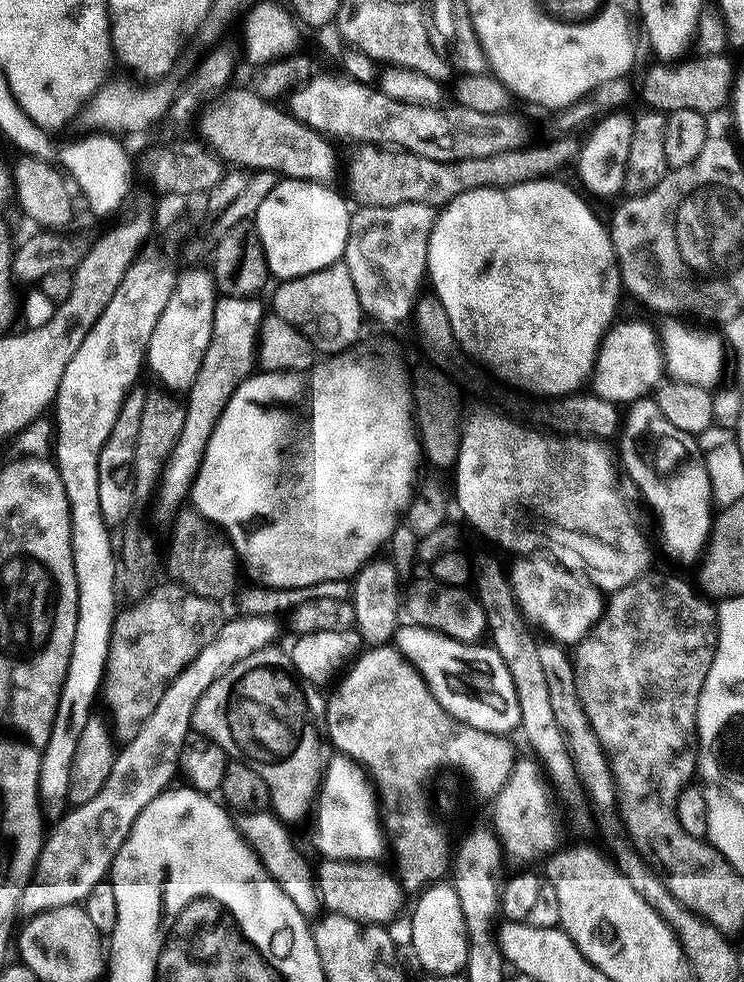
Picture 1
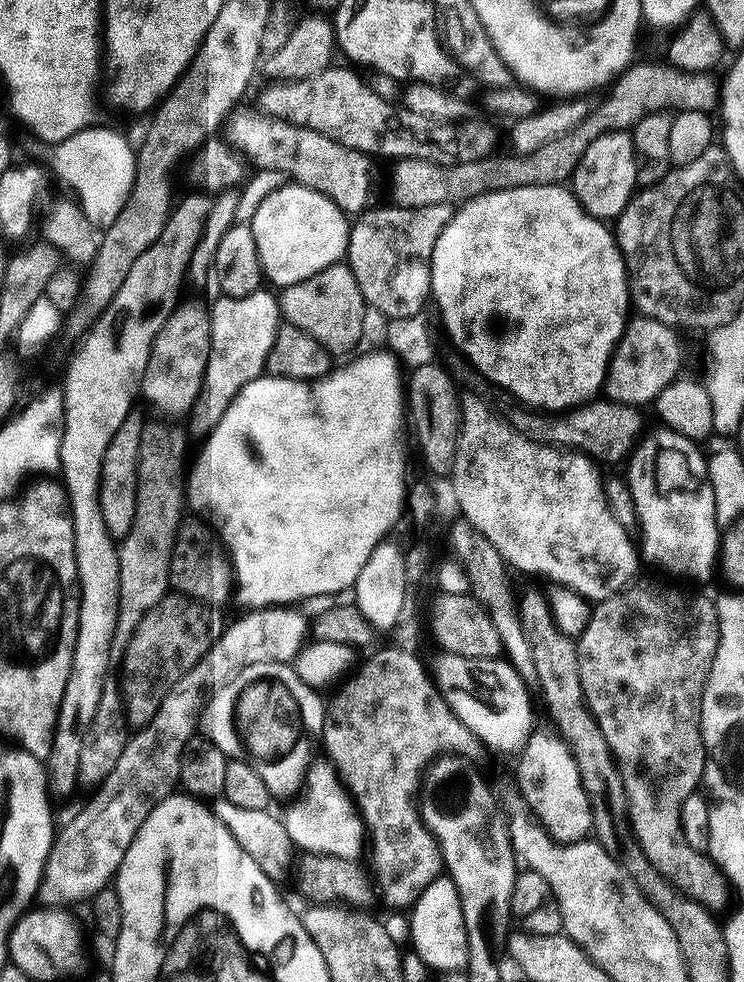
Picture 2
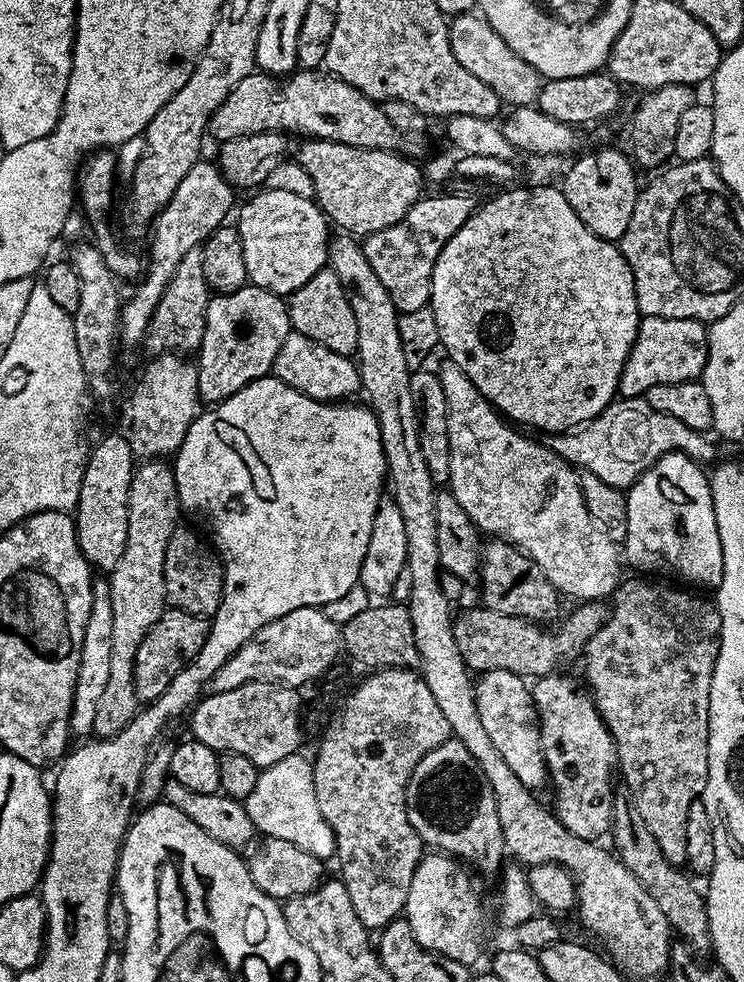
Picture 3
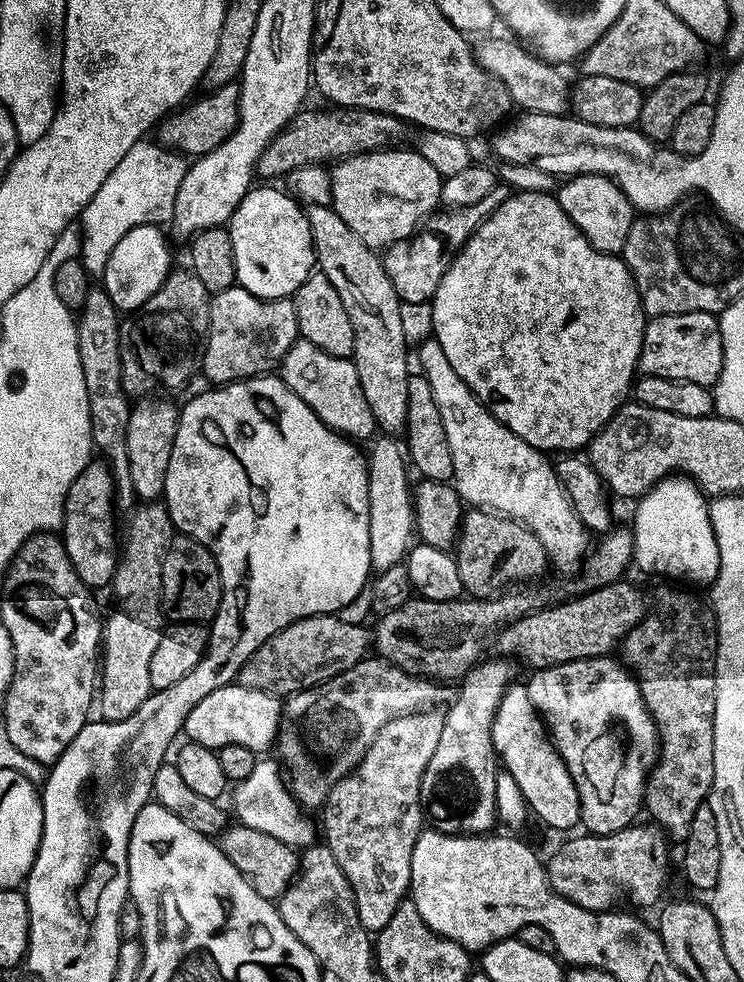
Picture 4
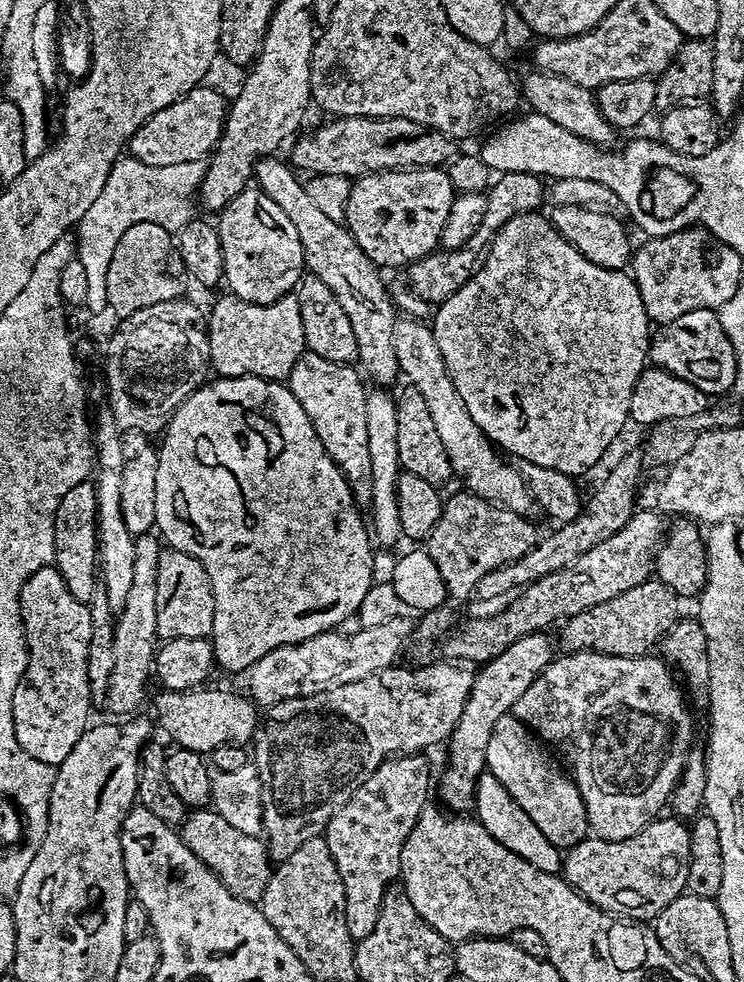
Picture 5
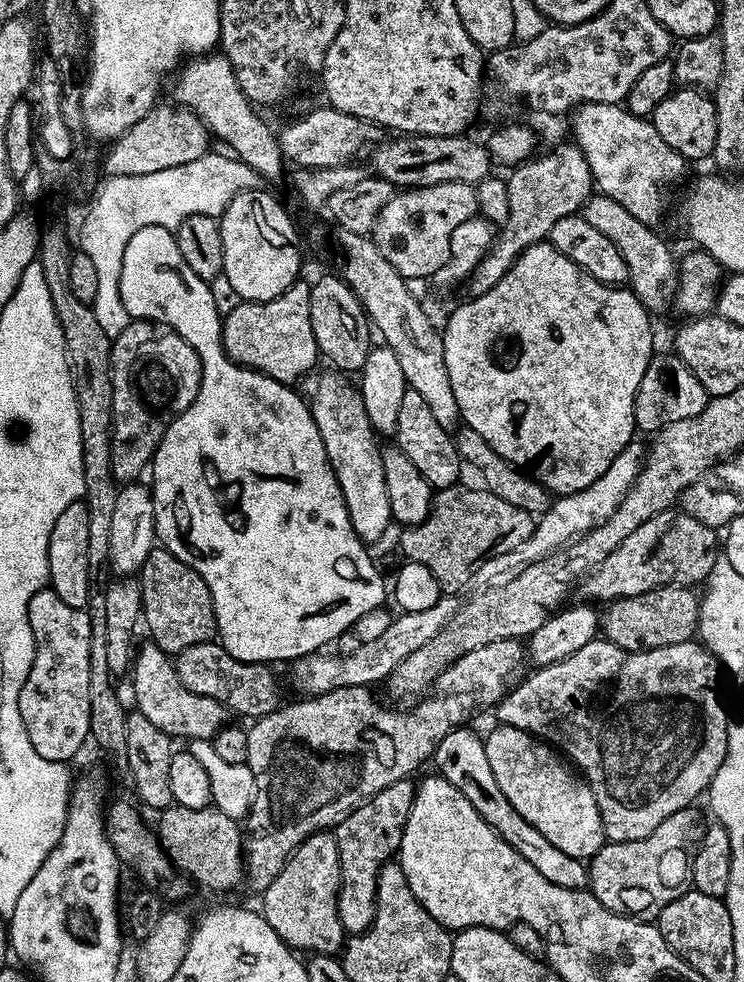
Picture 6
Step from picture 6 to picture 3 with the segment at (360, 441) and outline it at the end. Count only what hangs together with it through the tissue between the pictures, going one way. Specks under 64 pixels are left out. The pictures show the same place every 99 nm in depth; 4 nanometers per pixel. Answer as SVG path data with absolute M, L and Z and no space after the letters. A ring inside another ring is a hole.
M289 331L286 342L282 342L278 350L278 358L274 358L271 375L286 386L325 402L344 402L361 391L360 369L352 356L334 354L334 350L326 350L326 346L318 346L314 338L293 331Z

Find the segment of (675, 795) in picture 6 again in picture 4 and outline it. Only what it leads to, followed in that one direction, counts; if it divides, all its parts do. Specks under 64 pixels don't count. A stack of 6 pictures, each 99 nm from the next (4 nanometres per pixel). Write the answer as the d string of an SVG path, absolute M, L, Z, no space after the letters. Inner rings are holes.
M607 655L566 662L533 671L532 677L526 680L530 702L540 713L544 727L552 743L556 745L556 752L564 759L570 778L578 780L576 790L582 790L580 802L586 802L580 804L580 814L594 818L585 822L583 827L593 836L614 834L635 821L632 819L642 812L648 773L656 767L660 751L656 723L644 705L635 675L619 659L612 659L611 655Z

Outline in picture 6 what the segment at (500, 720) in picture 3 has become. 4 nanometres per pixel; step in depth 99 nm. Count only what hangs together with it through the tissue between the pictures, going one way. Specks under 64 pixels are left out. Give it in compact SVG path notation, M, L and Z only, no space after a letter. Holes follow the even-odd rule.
M500 724L483 741L494 779L514 810L568 857L591 859L606 837L594 790L583 775L573 771L545 741L514 726Z

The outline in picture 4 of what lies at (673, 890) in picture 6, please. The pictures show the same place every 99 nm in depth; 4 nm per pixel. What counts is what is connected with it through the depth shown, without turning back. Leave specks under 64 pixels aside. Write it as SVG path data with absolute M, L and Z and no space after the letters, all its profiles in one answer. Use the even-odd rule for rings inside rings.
M629 826L605 836L583 834L566 841L546 860L549 886L562 898L591 912L628 906L624 904L633 904L636 908L659 905L668 880L669 841L659 827L636 827Z

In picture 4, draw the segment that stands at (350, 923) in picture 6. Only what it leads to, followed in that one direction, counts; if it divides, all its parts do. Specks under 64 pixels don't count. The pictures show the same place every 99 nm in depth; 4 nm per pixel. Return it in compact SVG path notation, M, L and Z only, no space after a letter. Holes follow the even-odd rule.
M436 711L415 712L386 722L386 726L382 726L382 730L378 730L378 734L370 742L355 772L349 772L340 779L330 790L328 800L322 805L323 843L328 844L334 858L338 858L338 866L342 866L342 874L346 874L352 887L358 922L369 934L379 934L384 929L386 922L394 918L394 910L398 910L398 906L409 895L412 887L410 858L422 831L420 783L426 762L430 762L430 757L438 747L438 737L442 735L444 721L444 712Z

